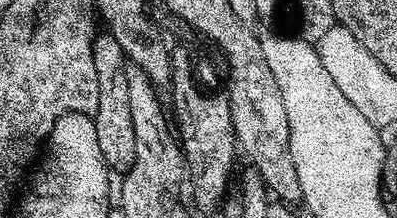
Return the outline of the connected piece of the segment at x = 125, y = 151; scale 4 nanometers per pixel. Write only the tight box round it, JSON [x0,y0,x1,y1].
[92,33,136,173]

